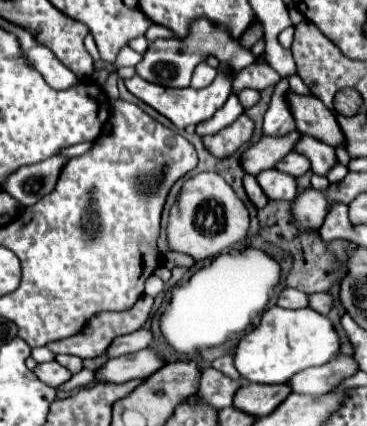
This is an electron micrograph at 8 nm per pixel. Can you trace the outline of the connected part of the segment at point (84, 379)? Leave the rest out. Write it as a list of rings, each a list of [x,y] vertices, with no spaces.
[[[80,370],[78,374],[74,374],[74,378],[70,378],[66,384],[62,384],[58,390],[66,390],[66,392],[70,392],[70,390],[74,390],[74,388],[80,388],[80,386],[88,386],[88,384],[92,384],[94,382],[94,372],[92,370]]]

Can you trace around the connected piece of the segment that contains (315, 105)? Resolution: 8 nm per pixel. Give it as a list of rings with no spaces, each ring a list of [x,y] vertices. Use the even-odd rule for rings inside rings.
[[[290,96],[292,114],[296,118],[296,128],[332,148],[346,146],[344,134],[338,126],[336,116],[318,100],[312,96]]]

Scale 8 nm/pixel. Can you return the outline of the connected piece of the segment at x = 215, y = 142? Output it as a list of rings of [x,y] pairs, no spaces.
[[[242,114],[228,128],[212,136],[204,136],[202,142],[212,156],[224,160],[224,158],[230,158],[242,144],[246,144],[252,138],[252,134],[254,134],[254,120]]]

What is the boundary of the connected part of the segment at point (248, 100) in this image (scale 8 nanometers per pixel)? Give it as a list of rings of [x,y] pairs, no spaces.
[[[246,88],[244,92],[240,92],[240,94],[238,94],[238,100],[240,100],[240,104],[242,104],[244,108],[252,108],[254,104],[258,104],[258,100],[260,100],[260,94],[258,94],[256,90],[250,90],[250,88]]]

